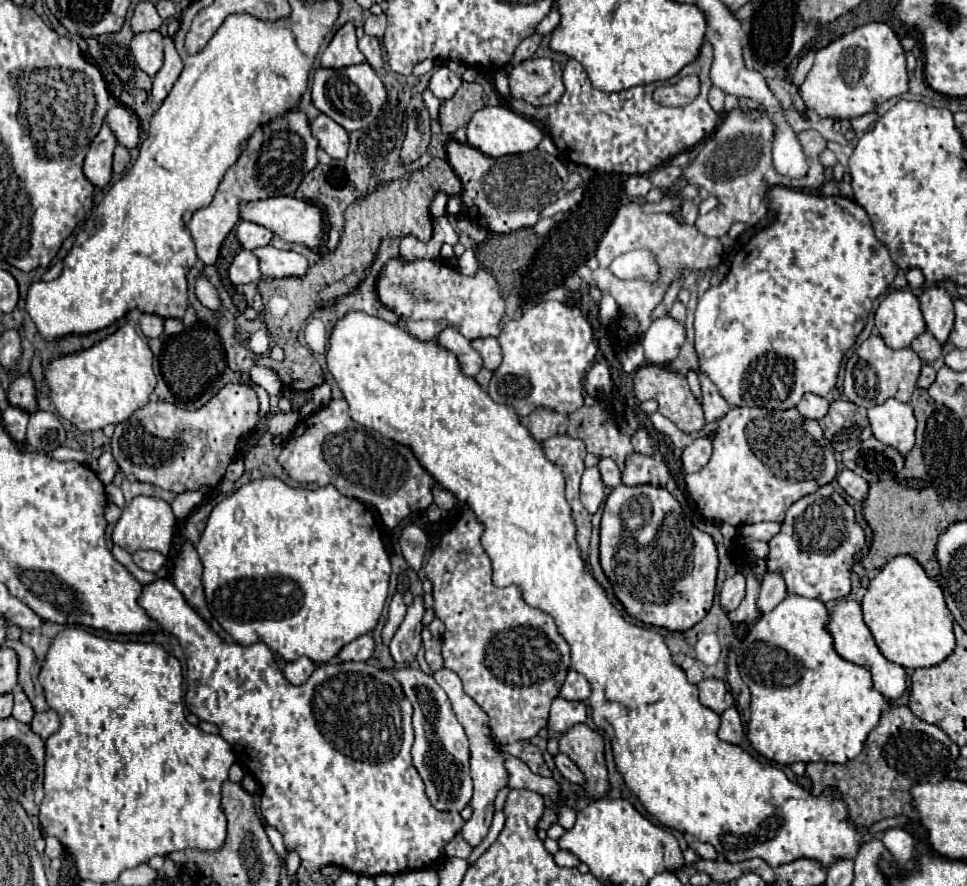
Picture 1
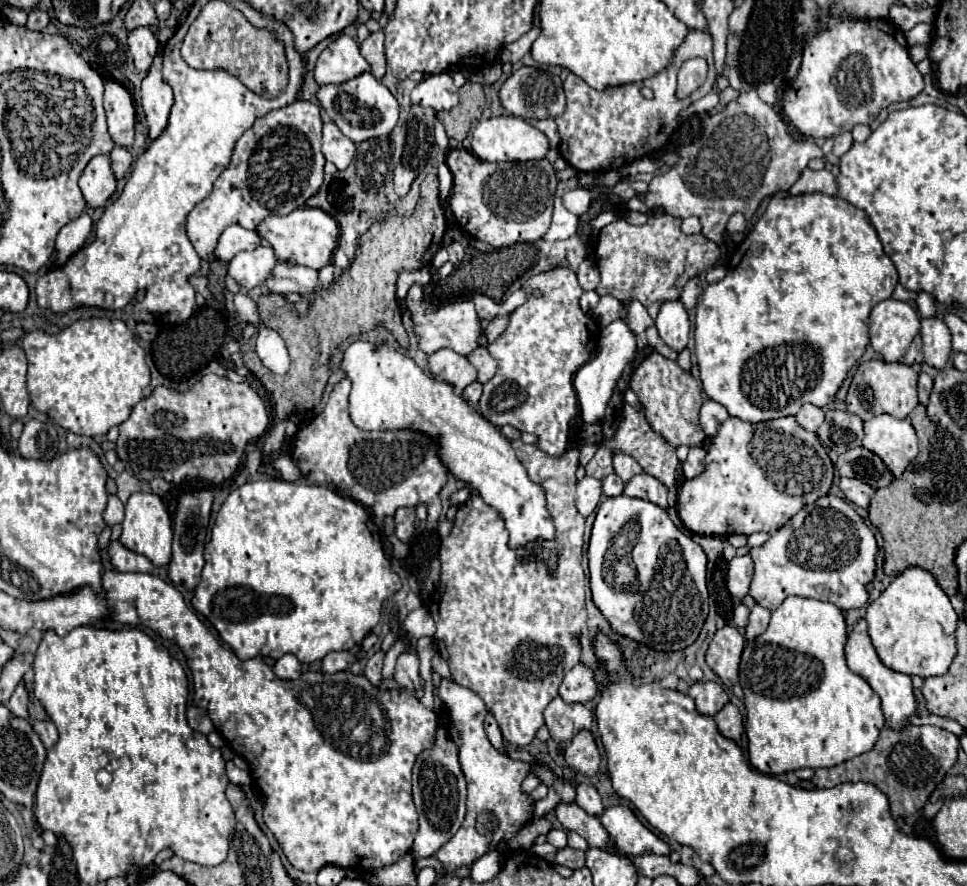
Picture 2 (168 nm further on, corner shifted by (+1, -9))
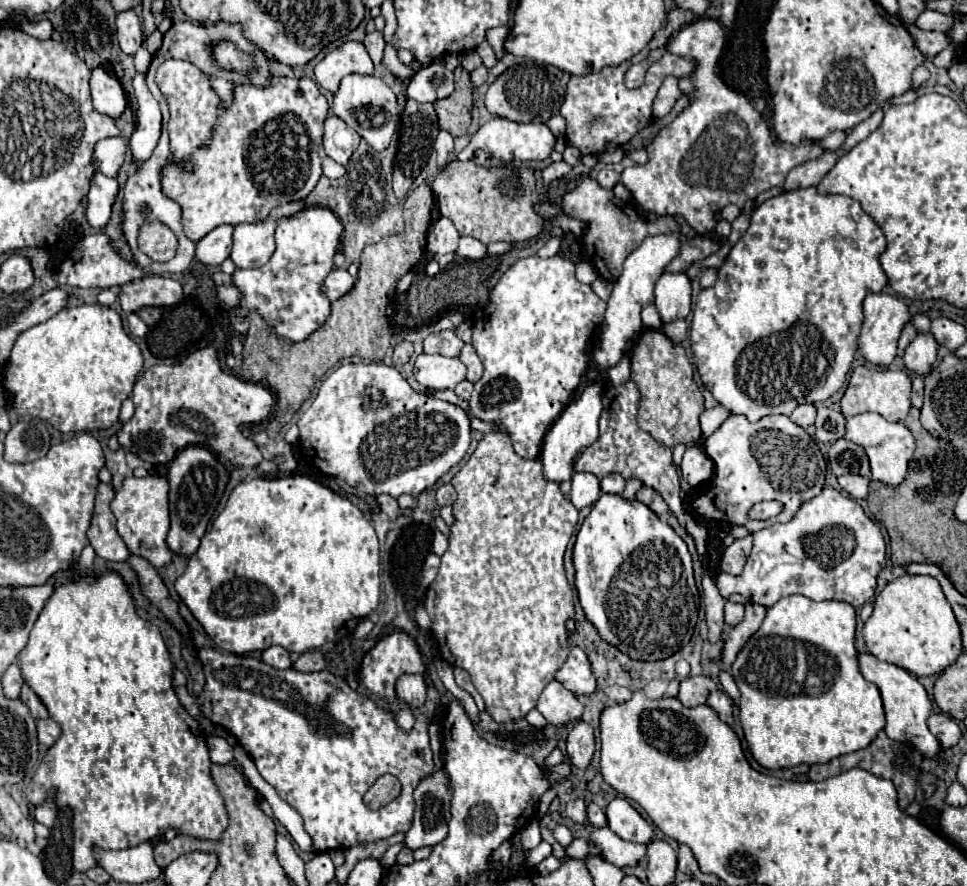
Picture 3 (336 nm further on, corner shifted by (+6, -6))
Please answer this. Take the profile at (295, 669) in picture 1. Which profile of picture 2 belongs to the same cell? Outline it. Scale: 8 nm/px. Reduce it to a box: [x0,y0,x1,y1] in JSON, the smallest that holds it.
[273,653,301,679]

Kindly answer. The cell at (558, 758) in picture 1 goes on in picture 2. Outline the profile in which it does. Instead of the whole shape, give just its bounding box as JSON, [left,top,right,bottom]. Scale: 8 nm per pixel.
[577,783,605,817]

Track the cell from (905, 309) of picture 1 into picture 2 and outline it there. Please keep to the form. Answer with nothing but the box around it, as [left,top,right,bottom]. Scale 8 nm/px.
[869,299,921,363]

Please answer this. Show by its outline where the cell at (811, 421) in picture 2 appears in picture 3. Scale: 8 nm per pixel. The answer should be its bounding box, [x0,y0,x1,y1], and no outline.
[790,404,816,428]

